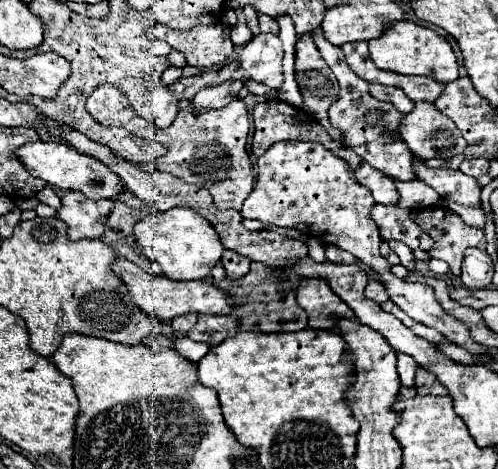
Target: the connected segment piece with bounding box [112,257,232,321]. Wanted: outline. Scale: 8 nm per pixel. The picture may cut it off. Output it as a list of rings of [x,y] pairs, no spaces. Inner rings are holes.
[[[124,257],[116,259],[112,269],[128,285],[132,301],[140,309],[144,309],[146,313],[150,313],[156,319],[166,321],[166,319],[178,317],[178,315],[186,315],[186,313],[226,315],[228,311],[232,311],[232,295],[226,295],[226,291],[220,291],[216,285],[212,285],[206,279],[198,279],[198,281],[172,281],[168,277],[156,277],[156,275],[150,275],[150,273],[142,271],[140,267],[136,267],[134,263],[130,263]]]

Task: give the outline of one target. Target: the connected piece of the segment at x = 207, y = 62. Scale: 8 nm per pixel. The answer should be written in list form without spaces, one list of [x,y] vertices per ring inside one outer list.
[[[154,23],[148,33],[156,39],[164,39],[172,49],[186,55],[188,65],[198,69],[210,69],[214,65],[224,65],[234,53],[230,39],[222,37],[222,25],[200,25],[190,31],[174,31],[160,23]]]

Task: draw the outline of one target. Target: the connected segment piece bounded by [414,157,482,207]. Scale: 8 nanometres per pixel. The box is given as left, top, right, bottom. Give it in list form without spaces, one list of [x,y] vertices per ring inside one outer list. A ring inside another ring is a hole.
[[[414,157],[414,167],[416,177],[428,183],[444,201],[454,201],[462,207],[482,207],[482,187],[478,179],[472,179],[462,171],[452,169],[428,169],[418,157]]]

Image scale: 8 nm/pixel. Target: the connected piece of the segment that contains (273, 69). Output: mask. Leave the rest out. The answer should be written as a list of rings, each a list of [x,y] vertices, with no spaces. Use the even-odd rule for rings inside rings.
[[[260,33],[252,37],[240,51],[240,65],[246,77],[278,89],[282,85],[282,43],[278,35]]]

